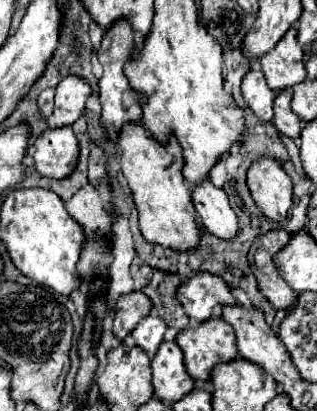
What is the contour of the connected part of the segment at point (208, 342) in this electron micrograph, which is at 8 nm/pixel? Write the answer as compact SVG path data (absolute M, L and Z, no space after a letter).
M220 319L200 323L198 329L188 327L178 333L176 343L184 353L184 363L194 381L210 381L210 371L238 357L232 327Z

